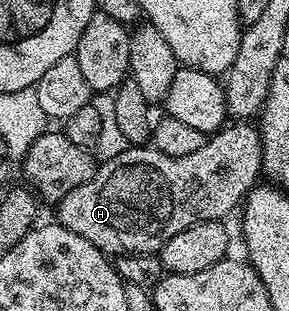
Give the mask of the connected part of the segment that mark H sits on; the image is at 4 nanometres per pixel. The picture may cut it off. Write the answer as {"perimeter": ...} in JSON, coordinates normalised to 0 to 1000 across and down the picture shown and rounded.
{"perimeter":[[[785,395],[754,428],[734,428],[668,498],[588,505],[533,473],[443,473],[401,508],[353,521],[315,582],[253,601],[197,653],[201,720],[308,768],[322,794],[374,820],[433,814],[547,817],[554,794],[585,781],[599,756],[713,711],[772,711],[837,662],[851,630],[882,605],[910,550],[910,447],[869,395]]]}

